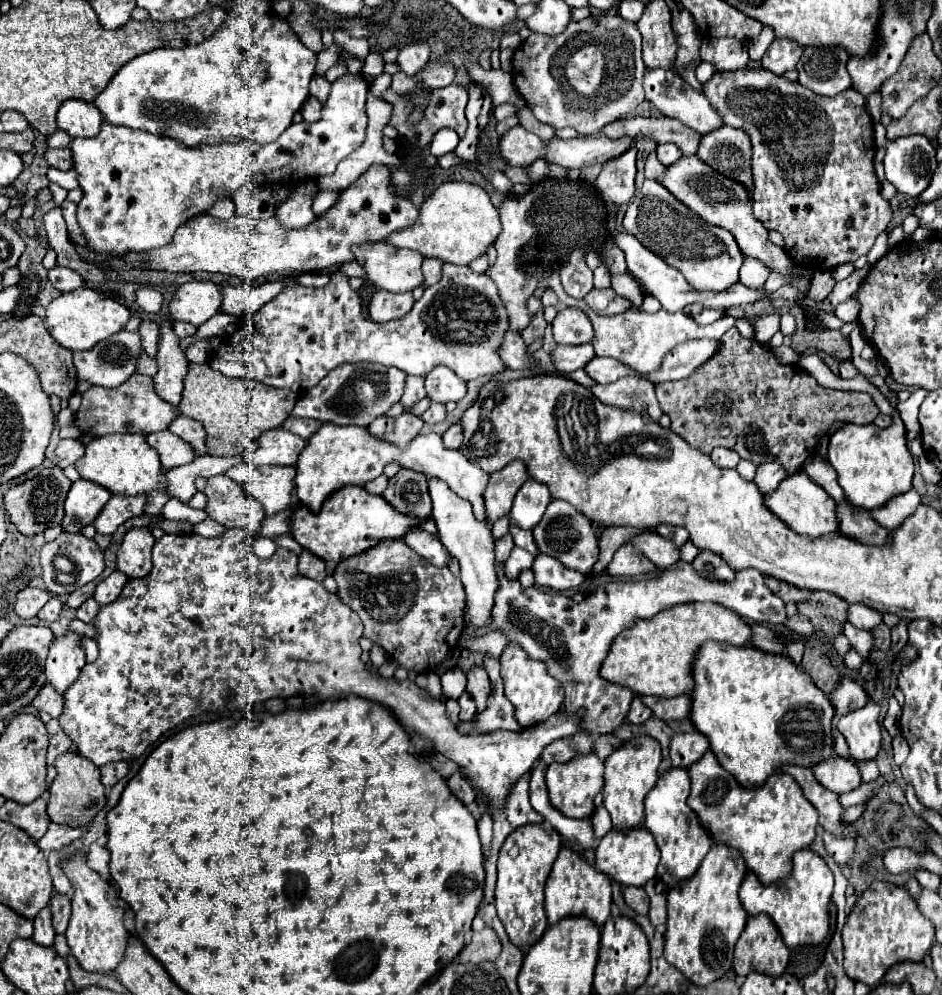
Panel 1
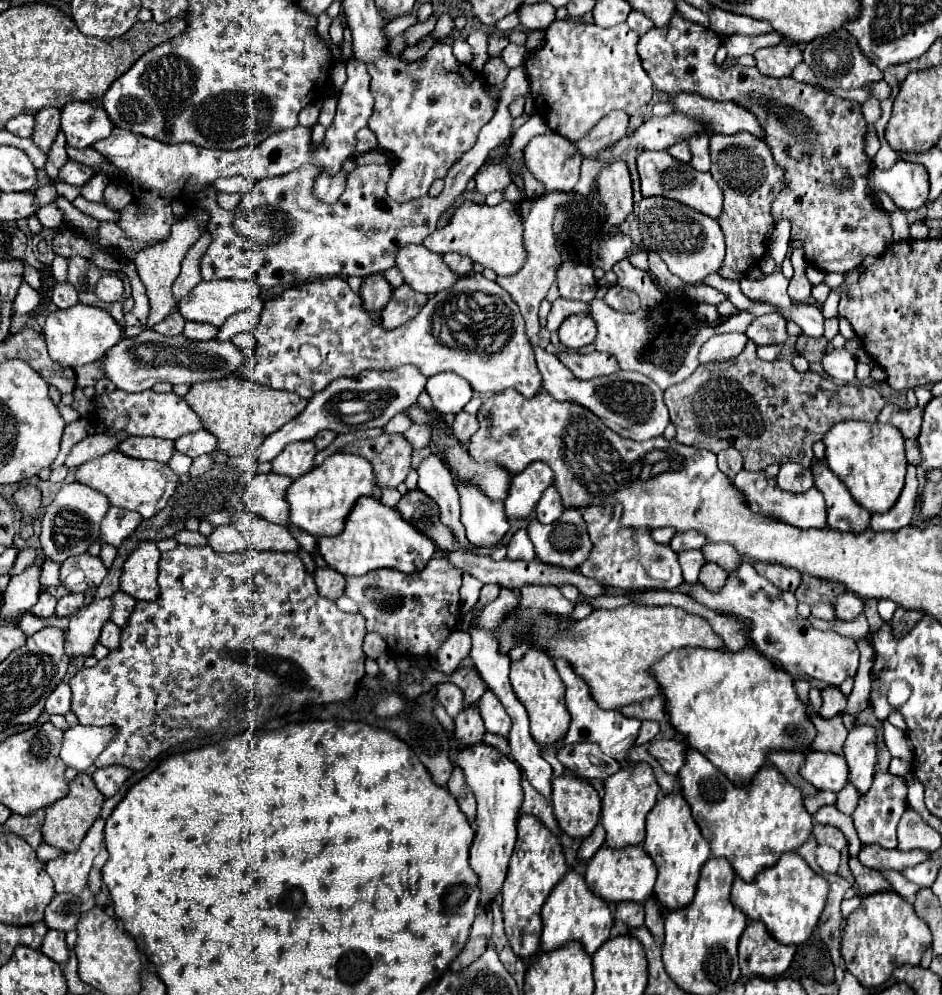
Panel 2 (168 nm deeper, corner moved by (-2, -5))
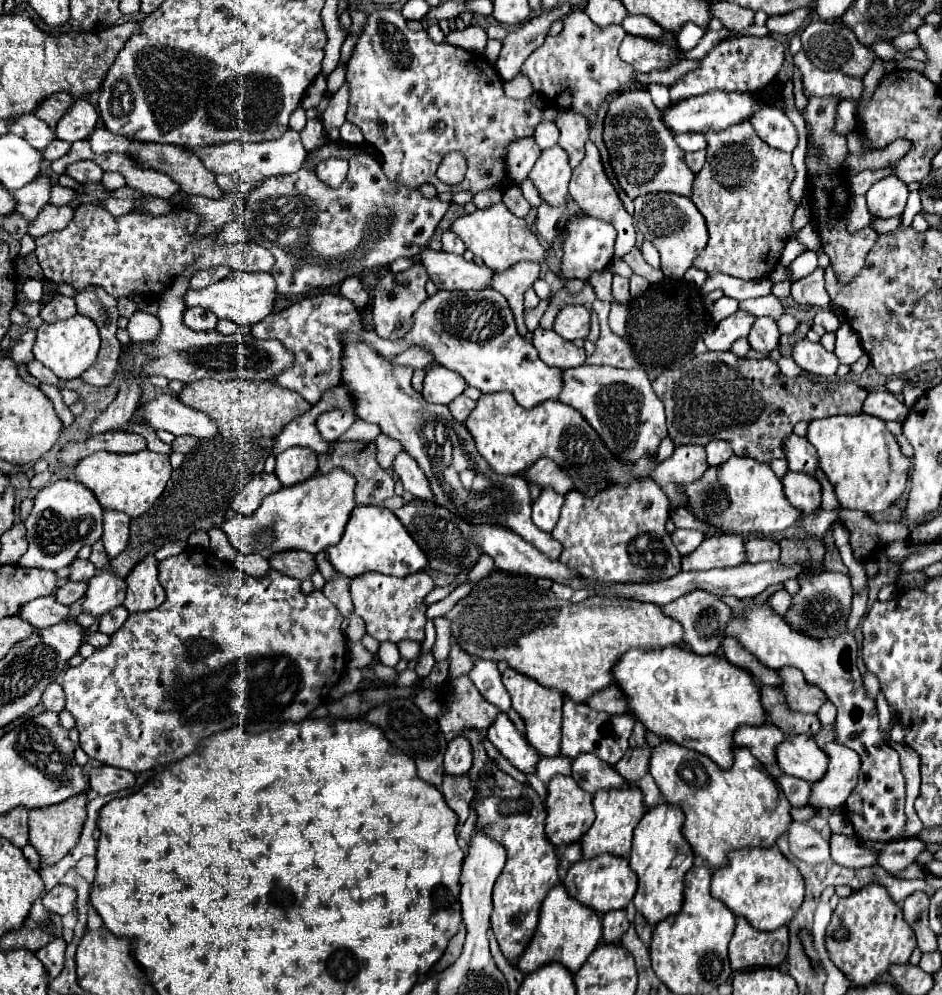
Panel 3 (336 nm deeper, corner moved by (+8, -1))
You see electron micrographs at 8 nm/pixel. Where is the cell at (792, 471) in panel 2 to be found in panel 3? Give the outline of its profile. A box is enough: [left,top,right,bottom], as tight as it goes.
[782,470,820,514]

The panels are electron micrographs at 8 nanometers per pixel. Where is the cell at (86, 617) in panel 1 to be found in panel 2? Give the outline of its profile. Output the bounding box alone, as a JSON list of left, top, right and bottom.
[98,622,120,650]

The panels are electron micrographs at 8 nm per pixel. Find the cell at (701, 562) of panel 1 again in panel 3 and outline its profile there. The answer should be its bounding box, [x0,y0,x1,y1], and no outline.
[662,590,730,654]

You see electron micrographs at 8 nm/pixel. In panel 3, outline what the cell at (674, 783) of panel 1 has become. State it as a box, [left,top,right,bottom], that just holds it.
[628,802,694,924]

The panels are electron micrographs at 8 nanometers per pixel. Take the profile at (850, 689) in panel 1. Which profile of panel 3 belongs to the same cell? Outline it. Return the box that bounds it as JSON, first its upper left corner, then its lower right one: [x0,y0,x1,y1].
[780,668,826,714]

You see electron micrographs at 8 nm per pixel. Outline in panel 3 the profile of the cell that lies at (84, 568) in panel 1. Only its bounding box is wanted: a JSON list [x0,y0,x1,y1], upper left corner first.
[70,558,96,582]

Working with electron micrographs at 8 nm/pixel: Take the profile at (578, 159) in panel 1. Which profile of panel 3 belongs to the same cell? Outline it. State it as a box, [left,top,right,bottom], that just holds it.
[662,90,758,134]

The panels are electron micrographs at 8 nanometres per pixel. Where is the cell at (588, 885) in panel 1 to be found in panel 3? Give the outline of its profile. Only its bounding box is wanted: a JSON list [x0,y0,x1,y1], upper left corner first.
[518,882,602,974]

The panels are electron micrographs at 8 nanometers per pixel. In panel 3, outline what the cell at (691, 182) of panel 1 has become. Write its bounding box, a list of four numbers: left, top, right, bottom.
[604,88,696,200]

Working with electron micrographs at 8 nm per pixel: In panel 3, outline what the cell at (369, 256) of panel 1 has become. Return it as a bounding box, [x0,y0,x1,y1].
[416,246,494,290]

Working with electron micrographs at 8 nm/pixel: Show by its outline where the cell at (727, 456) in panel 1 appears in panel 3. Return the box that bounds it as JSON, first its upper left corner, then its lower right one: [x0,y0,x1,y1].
[706,440,734,466]

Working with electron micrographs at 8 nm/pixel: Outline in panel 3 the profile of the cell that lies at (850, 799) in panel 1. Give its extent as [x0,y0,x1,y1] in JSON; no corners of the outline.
[778,774,812,806]

